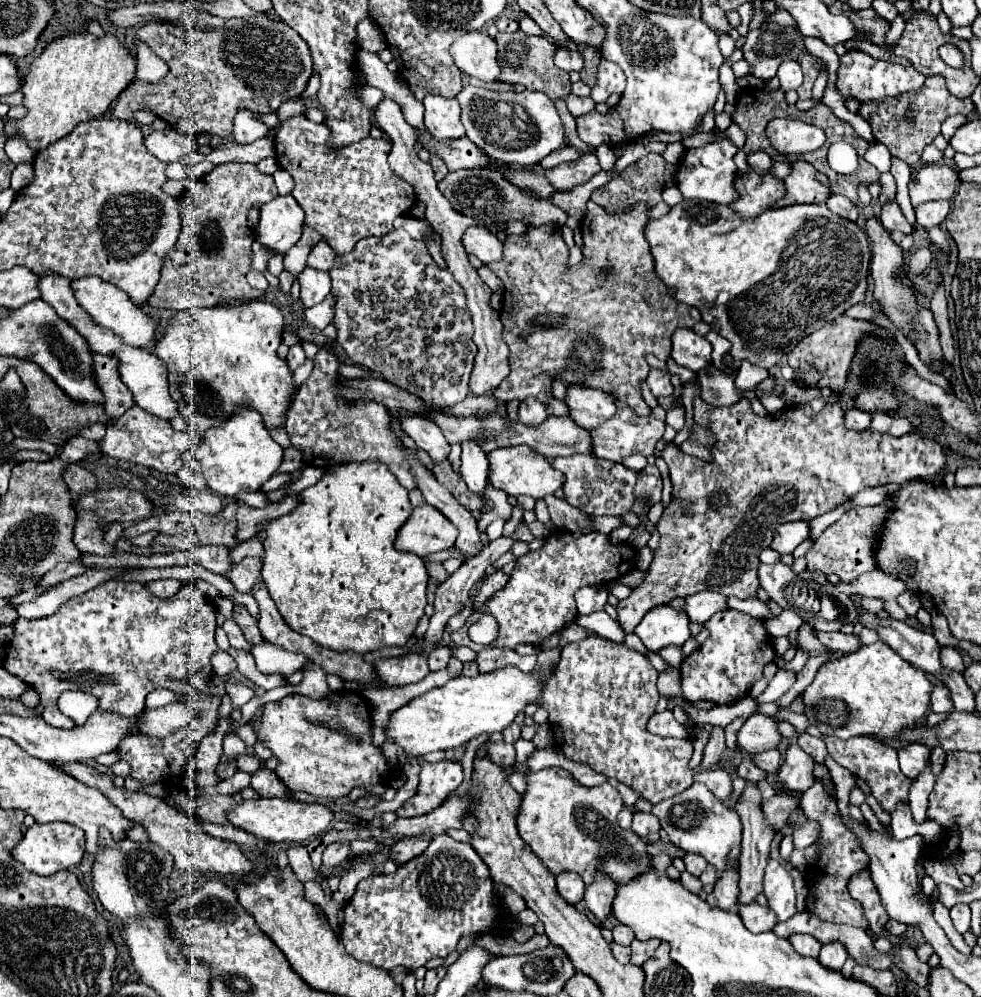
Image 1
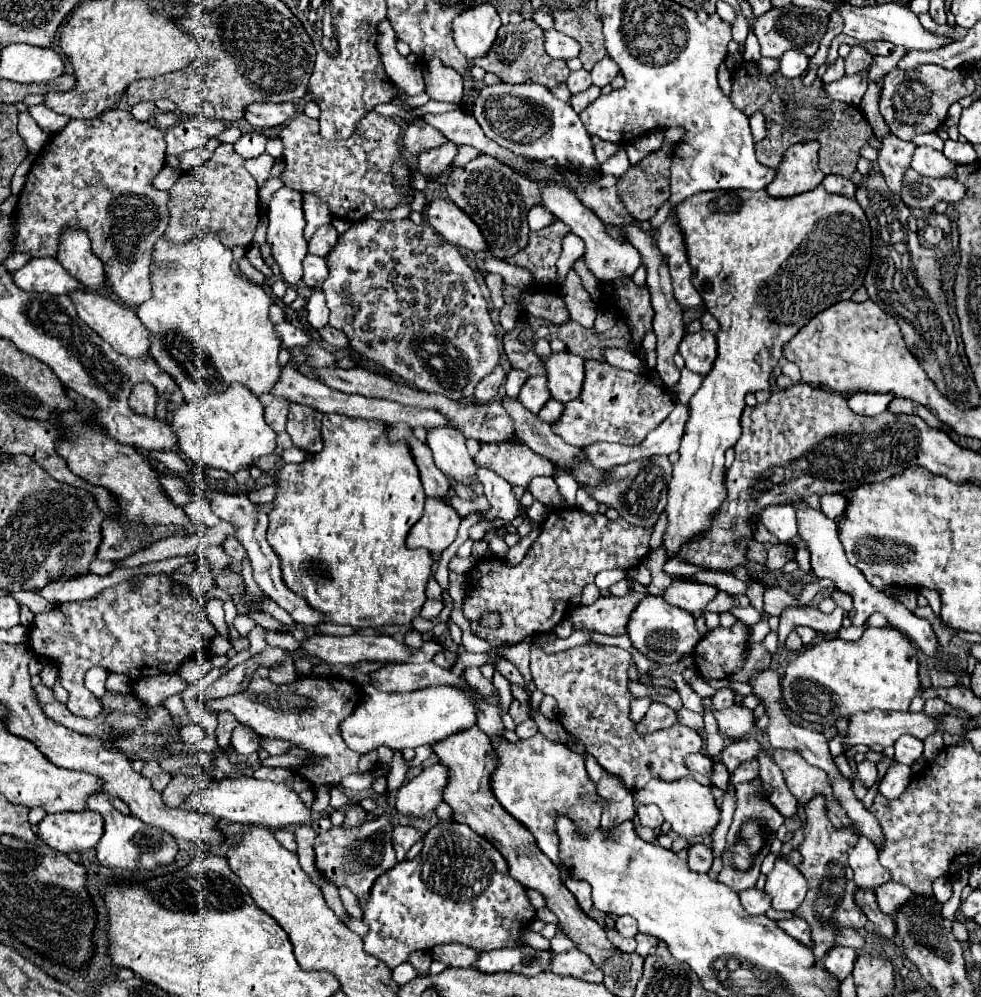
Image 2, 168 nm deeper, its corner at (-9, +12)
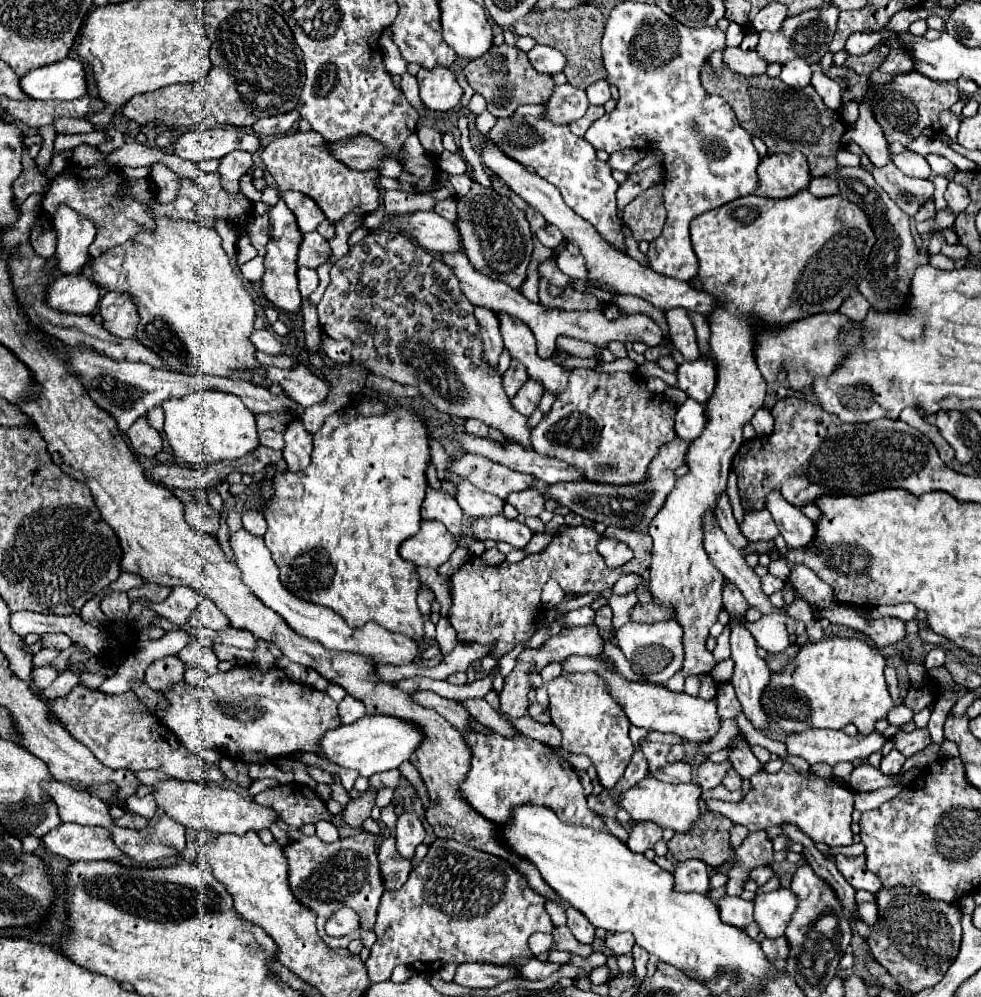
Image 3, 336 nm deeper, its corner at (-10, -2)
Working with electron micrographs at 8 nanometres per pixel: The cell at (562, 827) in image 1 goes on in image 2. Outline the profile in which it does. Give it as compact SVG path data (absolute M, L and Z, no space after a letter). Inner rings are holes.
M539 732L529 740L517 742L507 742L505 738L499 738L493 740L491 748L497 756L495 772L491 774L491 788L495 792L495 798L513 818L517 818L523 826L527 826L533 832L541 852L547 854L555 862L555 866L565 874L565 870L559 866L557 856L559 838L555 834L555 818L571 816L571 820L579 828L597 830L605 804L597 796L595 784L587 776L583 756L571 752L567 744L549 742Z

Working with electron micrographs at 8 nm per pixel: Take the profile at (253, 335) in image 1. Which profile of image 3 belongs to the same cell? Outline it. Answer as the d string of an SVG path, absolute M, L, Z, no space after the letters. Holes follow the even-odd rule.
M168 218L154 220L156 232L140 232L132 242L116 246L100 258L92 258L90 266L94 282L104 290L128 292L134 296L140 312L136 340L156 352L166 368L188 372L192 376L236 376L240 380L250 380L254 386L264 386L266 368L256 360L256 348L250 342L256 306L222 250L218 232L208 226L198 226L196 222L172 222Z

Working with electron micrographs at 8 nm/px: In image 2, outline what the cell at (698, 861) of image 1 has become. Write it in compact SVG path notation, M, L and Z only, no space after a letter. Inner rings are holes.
M693 844L693 846L689 848L687 864L689 864L689 868L691 868L693 872L697 872L697 874L709 872L711 862L713 862L713 852L711 852L705 844Z

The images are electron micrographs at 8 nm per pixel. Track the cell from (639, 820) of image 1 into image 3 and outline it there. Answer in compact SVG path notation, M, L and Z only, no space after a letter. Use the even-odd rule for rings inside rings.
M636 822L630 830L630 838L626 844L632 852L644 852L648 848L654 848L654 844L660 838L662 838L660 826L656 826L654 822Z

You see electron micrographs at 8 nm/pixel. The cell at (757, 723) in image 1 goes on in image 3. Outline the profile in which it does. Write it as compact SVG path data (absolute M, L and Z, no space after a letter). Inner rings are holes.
M568 656L564 670L568 672L596 672L608 682L608 690L612 690L614 698L624 706L626 716L634 726L642 726L646 730L658 730L658 732L674 732L690 742L708 742L714 738L720 730L720 716L716 710L716 698L704 700L700 696L690 696L684 692L670 692L658 684L646 684L646 682L630 682L622 674L612 672L606 664L602 664L598 658L584 658L584 656Z

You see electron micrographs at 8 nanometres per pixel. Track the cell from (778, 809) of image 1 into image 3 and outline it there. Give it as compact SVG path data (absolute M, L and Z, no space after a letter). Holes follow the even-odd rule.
M766 830L750 832L744 838L744 842L734 850L734 864L728 872L726 896L740 896L750 872L762 864L772 864L772 862L774 862L774 850Z

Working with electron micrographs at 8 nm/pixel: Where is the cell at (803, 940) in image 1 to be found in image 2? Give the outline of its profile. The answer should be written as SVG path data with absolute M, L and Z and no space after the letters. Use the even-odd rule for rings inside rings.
M803 918L779 920L777 924L779 924L779 928L781 928L787 936L799 940L799 942L805 944L805 946L811 946L811 930L809 930L809 924L807 924Z

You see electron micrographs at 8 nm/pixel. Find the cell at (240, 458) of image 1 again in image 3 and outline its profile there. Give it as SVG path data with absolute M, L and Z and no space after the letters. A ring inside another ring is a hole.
M190 392L184 398L162 402L162 410L166 416L164 436L176 458L186 464L208 466L222 460L238 460L260 446L256 416L234 394Z

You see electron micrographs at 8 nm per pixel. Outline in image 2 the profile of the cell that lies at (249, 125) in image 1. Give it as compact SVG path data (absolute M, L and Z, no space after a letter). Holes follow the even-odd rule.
M255 102L245 110L245 120L253 128L275 128L285 124L295 114L295 104L261 104Z

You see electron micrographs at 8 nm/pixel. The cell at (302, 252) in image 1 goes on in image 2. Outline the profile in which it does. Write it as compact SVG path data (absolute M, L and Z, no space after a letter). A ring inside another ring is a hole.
M303 192L303 214L305 214L305 240L309 240L313 236L313 232L323 226L323 224L331 224L331 212L327 208L327 204L323 204L323 200L319 200L319 196L311 196Z

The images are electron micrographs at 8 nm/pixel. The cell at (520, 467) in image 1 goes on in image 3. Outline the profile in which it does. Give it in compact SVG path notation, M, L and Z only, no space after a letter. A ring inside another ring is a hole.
M462 454L456 460L456 466L452 466L452 470L458 476L470 480L480 490L496 494L502 500L506 500L506 496L512 492L530 488L534 482L532 474L514 472L514 470L510 470L502 464L496 464L484 456L478 456L478 454Z

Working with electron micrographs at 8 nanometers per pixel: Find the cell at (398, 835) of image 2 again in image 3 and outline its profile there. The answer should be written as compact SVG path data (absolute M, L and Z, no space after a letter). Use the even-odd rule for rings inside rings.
M392 836L380 844L380 870L384 876L384 888L388 890L402 888L412 870L412 862L398 854L396 840Z

